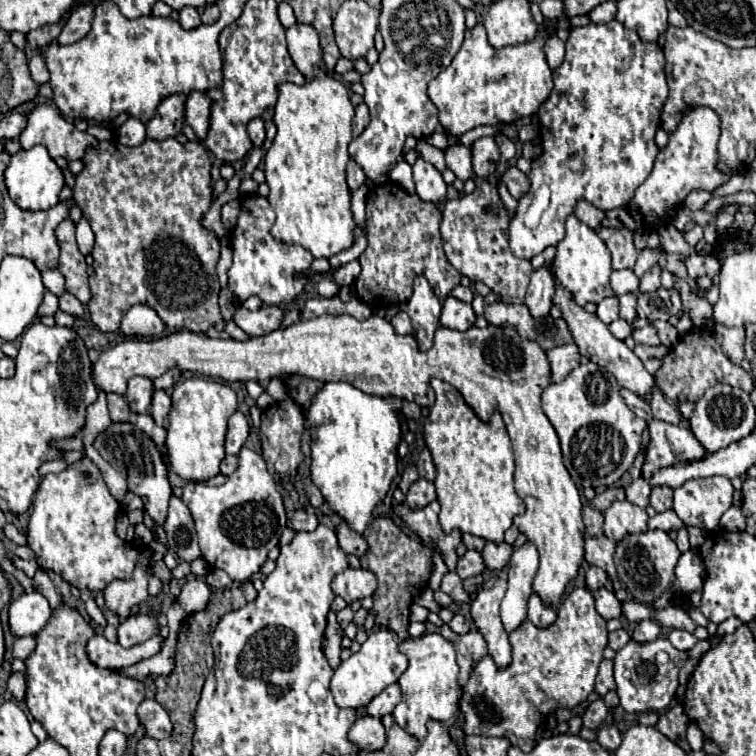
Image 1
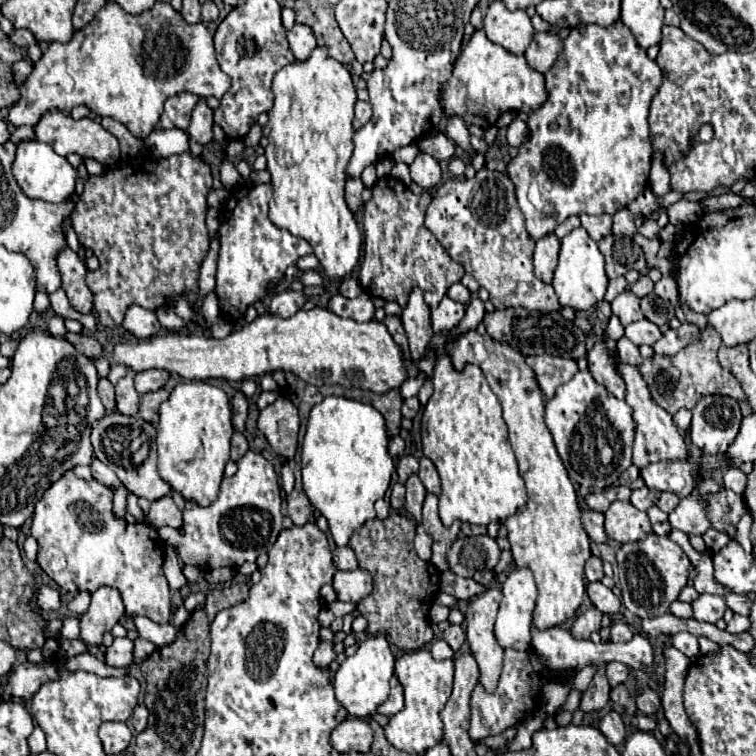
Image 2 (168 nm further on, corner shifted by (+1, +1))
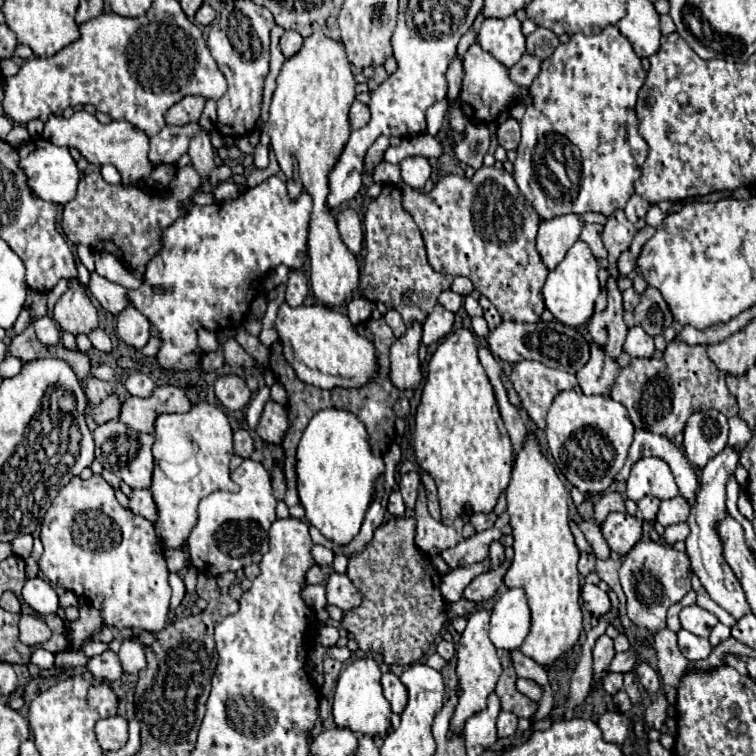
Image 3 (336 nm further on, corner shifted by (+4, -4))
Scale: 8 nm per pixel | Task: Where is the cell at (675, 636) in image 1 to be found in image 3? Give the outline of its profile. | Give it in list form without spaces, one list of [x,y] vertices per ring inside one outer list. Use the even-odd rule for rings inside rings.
[[[678,630],[676,636],[678,636],[680,652],[682,652],[684,658],[690,660],[690,662],[700,660],[700,658],[708,658],[708,654],[712,652],[712,646],[710,646],[710,642],[708,642],[706,638],[692,636],[692,634],[686,632],[686,630]]]

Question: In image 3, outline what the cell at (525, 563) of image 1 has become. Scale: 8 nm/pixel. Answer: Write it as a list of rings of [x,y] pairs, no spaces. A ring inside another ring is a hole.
[[[506,590],[492,608],[490,620],[490,640],[496,648],[508,652],[520,648],[530,628],[530,608],[524,590]]]

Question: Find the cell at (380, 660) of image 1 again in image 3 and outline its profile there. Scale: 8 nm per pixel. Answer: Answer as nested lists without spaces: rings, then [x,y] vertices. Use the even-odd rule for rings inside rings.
[[[374,658],[354,660],[340,672],[336,682],[336,692],[332,698],[332,714],[338,728],[346,728],[356,734],[372,736],[372,738],[378,738],[390,730],[392,710],[390,710],[390,702],[382,694],[380,676],[382,672]]]

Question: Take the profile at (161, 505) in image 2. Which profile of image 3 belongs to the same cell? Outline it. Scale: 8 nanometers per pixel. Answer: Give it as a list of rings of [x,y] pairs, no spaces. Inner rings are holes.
[[[132,490],[132,494],[128,496],[128,502],[130,502],[130,510],[144,516],[146,520],[154,522],[156,520],[156,504],[152,500],[152,494],[150,490]]]

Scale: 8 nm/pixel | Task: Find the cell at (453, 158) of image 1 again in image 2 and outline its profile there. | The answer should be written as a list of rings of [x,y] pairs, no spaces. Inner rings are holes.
[[[431,133],[417,141],[419,149],[437,161],[451,161],[455,157],[455,143],[445,133]]]

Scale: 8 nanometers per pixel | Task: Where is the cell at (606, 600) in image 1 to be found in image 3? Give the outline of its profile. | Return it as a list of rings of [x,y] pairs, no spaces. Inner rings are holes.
[[[584,584],[582,586],[582,598],[584,598],[584,608],[592,614],[592,616],[602,616],[610,610],[610,598],[604,590],[600,590],[594,584]]]

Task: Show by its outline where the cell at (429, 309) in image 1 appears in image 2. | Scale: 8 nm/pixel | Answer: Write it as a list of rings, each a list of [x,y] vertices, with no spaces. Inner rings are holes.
[[[415,287],[411,291],[411,297],[401,313],[407,337],[409,337],[409,353],[413,361],[419,361],[427,353],[427,345],[433,337],[431,327],[431,309],[423,299],[423,291]]]

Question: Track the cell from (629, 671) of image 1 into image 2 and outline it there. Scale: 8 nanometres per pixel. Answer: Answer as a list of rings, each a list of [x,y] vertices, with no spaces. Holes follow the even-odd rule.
[[[735,615],[731,623],[727,623],[725,631],[737,635],[737,633],[743,633],[743,631],[749,631],[751,629],[751,619],[749,617],[743,617],[743,615]]]

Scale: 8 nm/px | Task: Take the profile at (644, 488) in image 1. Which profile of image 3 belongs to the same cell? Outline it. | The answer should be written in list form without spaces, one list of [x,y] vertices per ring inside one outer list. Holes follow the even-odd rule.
[[[644,496],[638,502],[636,518],[638,520],[654,520],[656,518],[656,512],[658,512],[658,506],[660,506],[660,500],[656,496]]]

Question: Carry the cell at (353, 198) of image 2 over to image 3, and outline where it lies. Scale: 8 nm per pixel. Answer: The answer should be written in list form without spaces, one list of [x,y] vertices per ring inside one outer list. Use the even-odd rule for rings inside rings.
[[[346,208],[338,214],[336,224],[338,224],[338,232],[340,232],[342,242],[358,258],[360,250],[362,250],[362,228],[360,228],[358,214],[352,208]]]

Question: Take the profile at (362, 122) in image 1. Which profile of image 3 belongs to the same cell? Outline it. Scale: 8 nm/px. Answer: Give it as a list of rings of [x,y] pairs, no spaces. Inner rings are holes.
[[[356,100],[356,102],[352,104],[352,108],[350,108],[350,126],[352,126],[352,130],[366,126],[366,124],[368,124],[368,120],[370,120],[368,106]]]

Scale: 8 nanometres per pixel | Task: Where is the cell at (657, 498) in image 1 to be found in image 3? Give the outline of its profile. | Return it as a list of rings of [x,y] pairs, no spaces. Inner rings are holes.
[[[676,496],[676,498],[670,498],[670,500],[664,500],[660,504],[660,510],[658,510],[658,522],[662,526],[670,526],[670,524],[680,524],[680,522],[686,522],[688,520],[688,512],[690,512],[690,504],[684,496]]]

